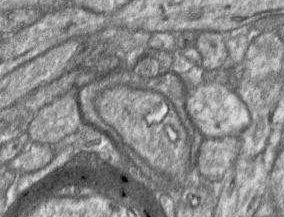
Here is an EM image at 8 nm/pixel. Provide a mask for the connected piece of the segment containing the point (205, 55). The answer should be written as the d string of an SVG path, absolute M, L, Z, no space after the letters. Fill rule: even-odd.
M202 31L198 33L195 47L202 57L202 67L206 71L224 67L229 63L225 34Z

